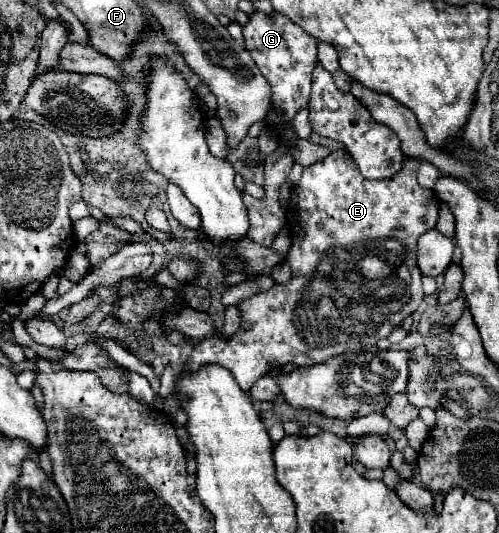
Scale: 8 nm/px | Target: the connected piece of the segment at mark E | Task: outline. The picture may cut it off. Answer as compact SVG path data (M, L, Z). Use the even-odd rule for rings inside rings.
M334 150L330 152L326 158L318 160L316 164L304 168L304 174L300 178L300 182L292 188L292 198L290 198L290 204L288 204L288 226L290 226L290 232L292 232L292 248L286 256L286 262L290 264L292 268L292 278L290 282L286 284L276 284L272 286L270 290L266 292L260 292L256 296L252 296L250 300L244 300L244 302L238 302L238 308L242 312L242 324L238 328L238 332L228 338L228 340L202 340L194 346L190 358L186 360L186 366L190 370L196 370L200 368L202 364L220 364L224 368L228 368L236 382L240 384L242 390L250 390L252 384L264 376L268 372L270 366L266 364L288 364L288 362L294 362L298 366L314 366L314 364L320 364L320 362L326 362L328 358L332 356L338 356L338 354L344 354L348 350L352 350L354 346L362 346L362 344L370 344L374 346L378 340L382 338L388 338L390 332L394 328L398 328L402 324L402 320L410 314L416 312L416 308L422 304L424 300L424 294L422 294L422 272L418 270L418 264L416 264L416 252L418 252L418 238L430 230L430 228L436 228L436 222L438 222L438 212L440 212L440 200L438 196L434 194L434 190L428 190L428 188L422 188L416 180L416 174L418 174L418 166L420 162L414 160L414 158L406 158L406 162L402 162L402 170L394 176L394 178L386 178L386 180L366 180L358 166L352 162L352 156L346 152L346 150Z

